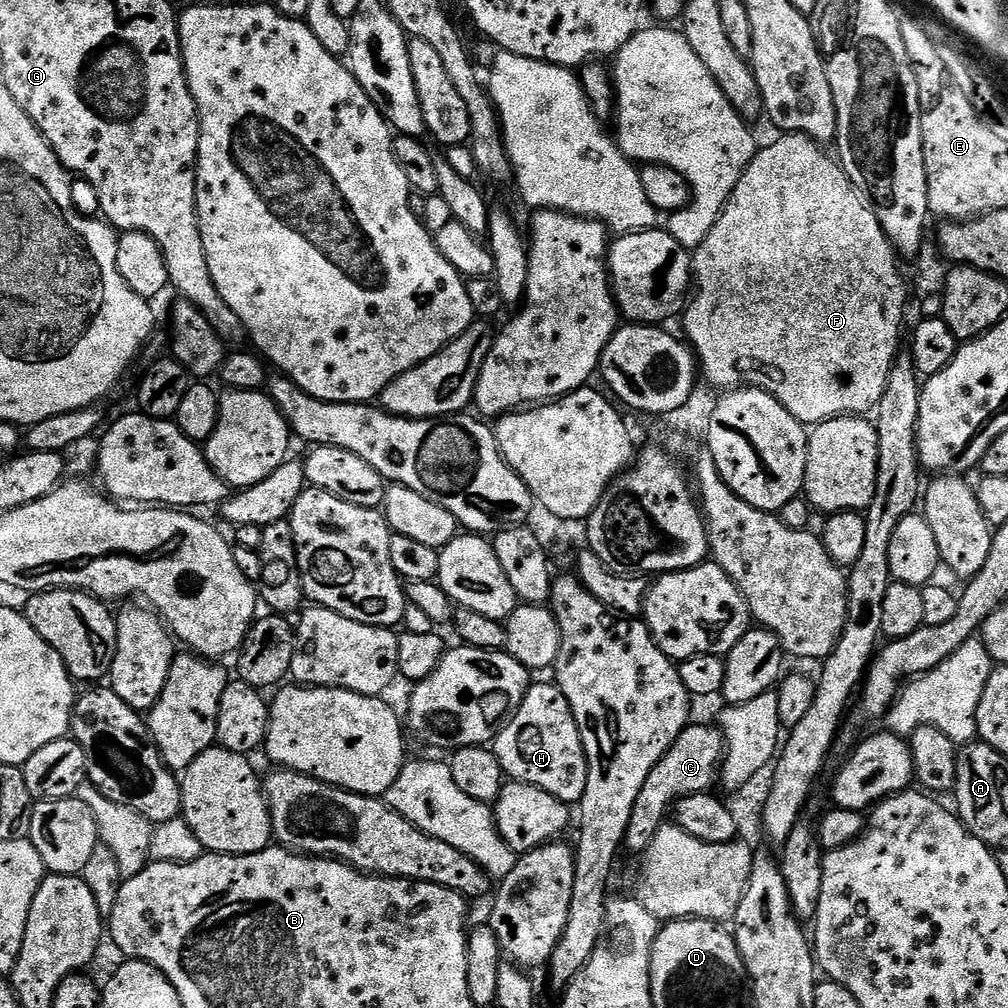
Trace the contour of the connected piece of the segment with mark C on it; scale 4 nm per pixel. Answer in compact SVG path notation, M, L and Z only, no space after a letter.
M696 722L689 723L688 727L685 728L684 732L680 737L674 742L674 746L670 746L670 750L664 755L658 762L658 766L654 766L654 770L650 770L650 778L646 778L645 784L642 786L642 791L638 793L638 802L634 802L634 810L630 814L630 826L626 830L624 835L624 848L627 851L636 852L636 854L642 854L650 846L650 842L654 838L654 834L658 834L658 830L663 828L666 821L669 819L670 813L672 811L673 804L677 800L681 800L683 796L689 796L690 794L698 794L699 792L709 791L713 786L712 783L717 783L718 780L718 765L724 759L724 733L720 731L719 727L713 726L712 728L708 724L696 724Z

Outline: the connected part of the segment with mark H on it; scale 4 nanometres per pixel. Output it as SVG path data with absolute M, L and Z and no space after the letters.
M533 683L529 687L520 707L501 727L494 741L494 751L505 777L538 786L569 806L579 805L586 790L588 759L570 702L566 702L555 683Z

